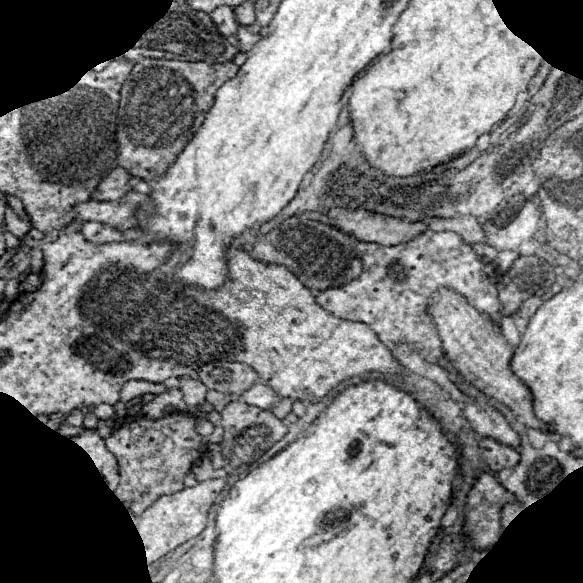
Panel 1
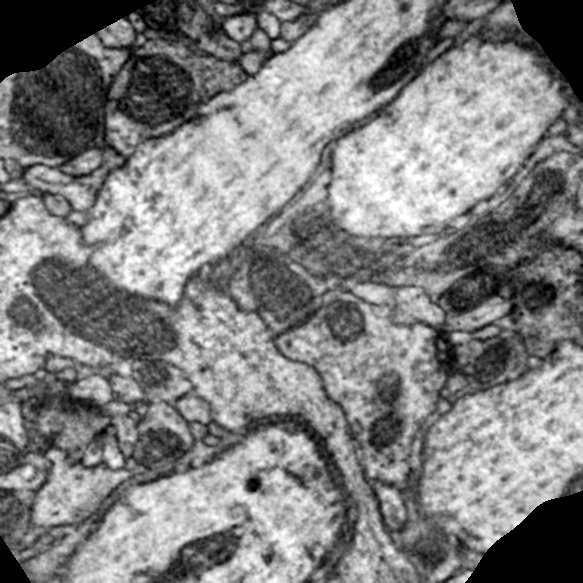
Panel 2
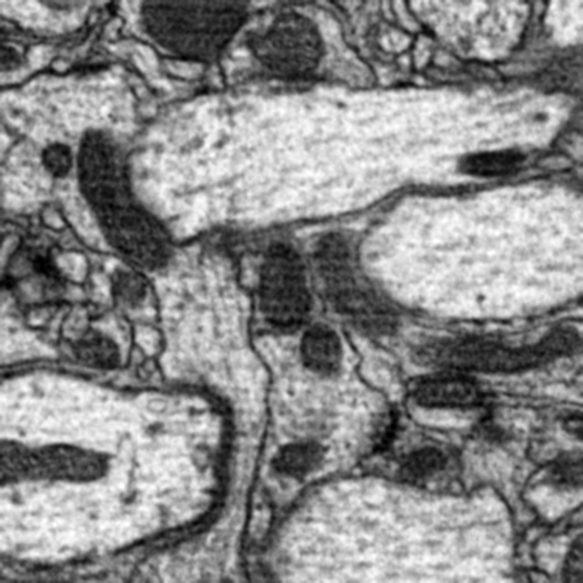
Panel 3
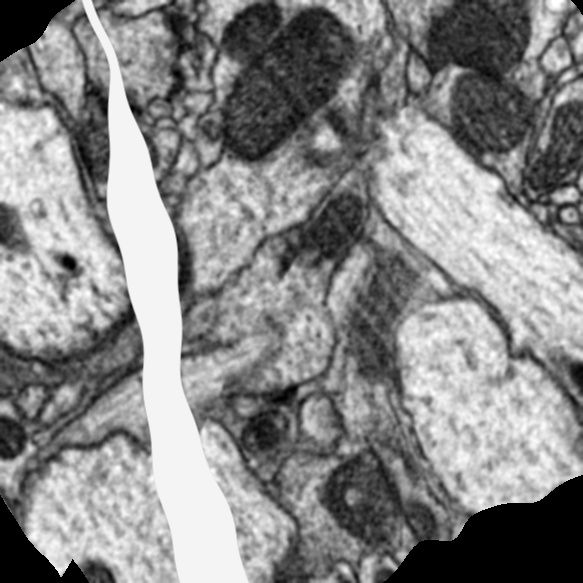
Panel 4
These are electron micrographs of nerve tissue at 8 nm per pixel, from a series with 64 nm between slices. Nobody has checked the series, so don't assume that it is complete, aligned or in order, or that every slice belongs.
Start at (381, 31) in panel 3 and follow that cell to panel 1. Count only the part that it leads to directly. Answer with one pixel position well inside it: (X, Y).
(224, 16)

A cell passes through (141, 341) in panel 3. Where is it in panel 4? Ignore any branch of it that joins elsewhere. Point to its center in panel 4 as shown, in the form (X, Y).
(187, 163)

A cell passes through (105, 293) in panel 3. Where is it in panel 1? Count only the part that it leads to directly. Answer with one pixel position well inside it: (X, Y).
(194, 390)

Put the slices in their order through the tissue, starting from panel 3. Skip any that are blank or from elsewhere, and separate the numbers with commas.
3, 2, 1, 4

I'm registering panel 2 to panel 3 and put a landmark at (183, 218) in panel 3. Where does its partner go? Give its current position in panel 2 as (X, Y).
(160, 290)

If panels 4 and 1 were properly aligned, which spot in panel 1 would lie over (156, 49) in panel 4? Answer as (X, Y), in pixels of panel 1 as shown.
(143, 434)

